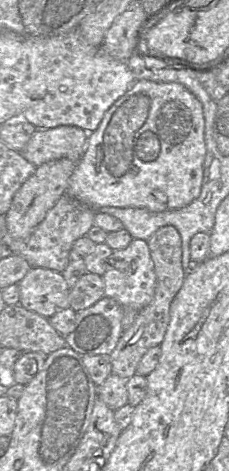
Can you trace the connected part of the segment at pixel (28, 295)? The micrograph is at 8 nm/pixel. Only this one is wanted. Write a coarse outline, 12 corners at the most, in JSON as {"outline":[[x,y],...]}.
{"outline":[[31,267],[19,304],[46,318],[70,307],[63,275]]}

